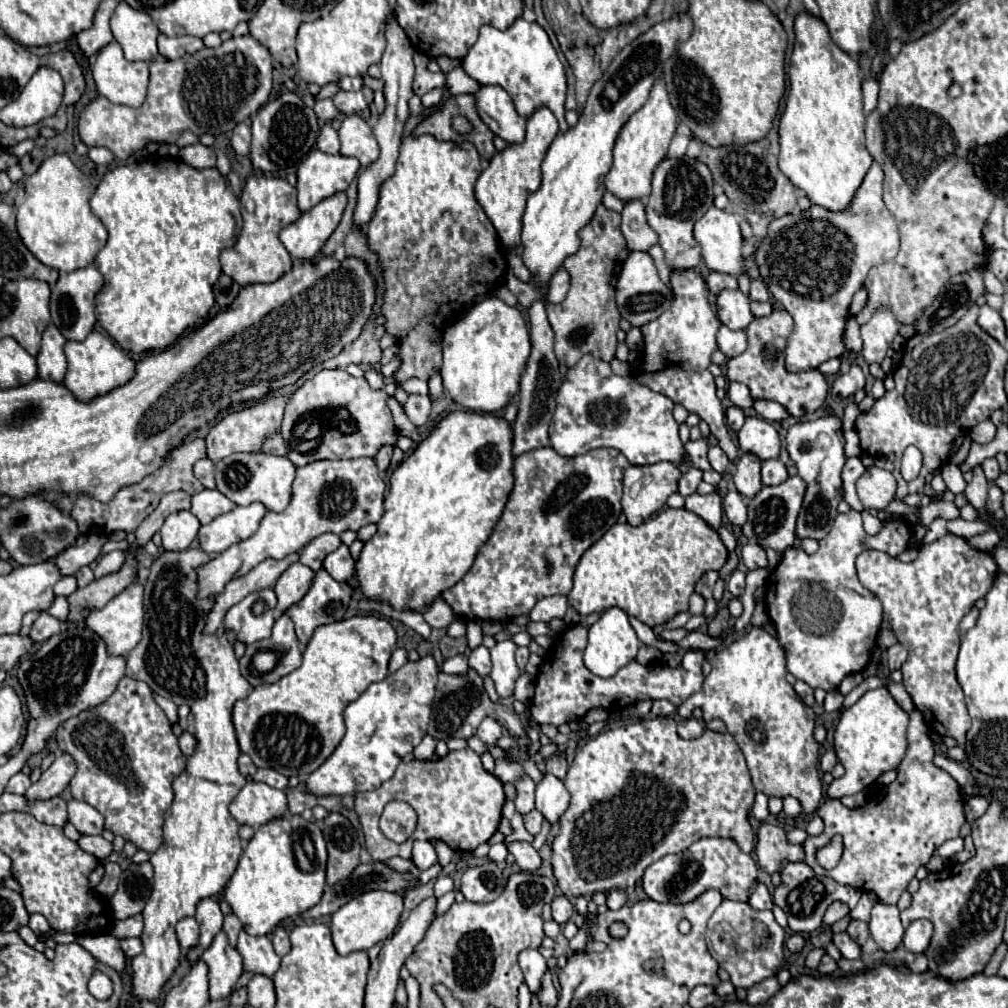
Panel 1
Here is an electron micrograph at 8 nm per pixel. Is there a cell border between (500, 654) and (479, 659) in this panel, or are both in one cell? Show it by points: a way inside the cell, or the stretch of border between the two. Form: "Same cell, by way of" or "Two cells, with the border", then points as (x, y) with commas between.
Two cells, with the border (490, 650), (490, 658), (492, 663), (490, 676)

